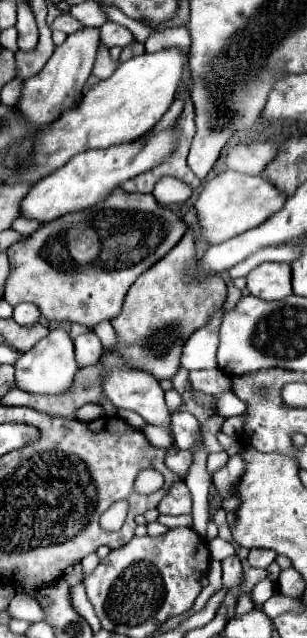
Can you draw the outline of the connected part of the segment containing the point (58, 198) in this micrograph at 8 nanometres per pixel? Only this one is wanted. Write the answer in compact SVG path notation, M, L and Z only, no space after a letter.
M171 127L157 135L147 137L143 143L133 141L133 143L125 143L123 147L109 147L105 151L77 153L63 167L59 167L55 173L51 173L47 177L43 177L29 189L29 193L19 203L19 213L27 219L47 223L65 213L93 207L107 193L117 189L121 185L121 181L127 181L131 177L137 177L139 173L145 173L145 171L157 167L157 163L161 163L173 151L175 141L177 141L177 131L175 131L175 127Z

